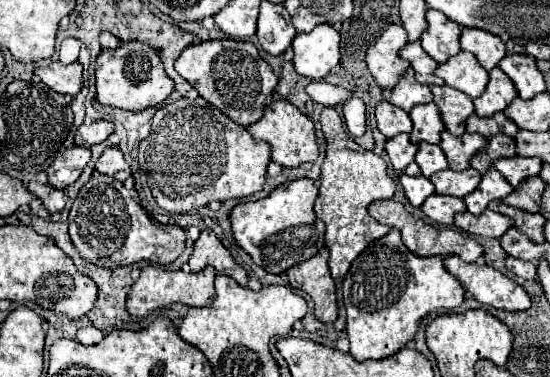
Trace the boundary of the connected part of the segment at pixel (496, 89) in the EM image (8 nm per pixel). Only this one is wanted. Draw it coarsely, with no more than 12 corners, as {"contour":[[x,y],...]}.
{"contour":[[495,66],[485,92],[473,100],[477,116],[493,116],[517,98],[511,78]]}

